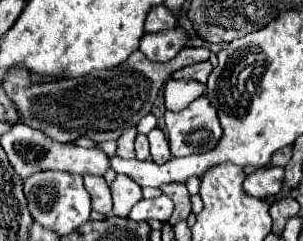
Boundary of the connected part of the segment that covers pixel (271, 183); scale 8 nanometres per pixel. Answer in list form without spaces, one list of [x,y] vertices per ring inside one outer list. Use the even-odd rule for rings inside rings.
[[[282,166],[260,168],[244,180],[244,190],[250,196],[264,198],[266,194],[278,194],[282,190],[282,182],[284,182],[284,168]]]

